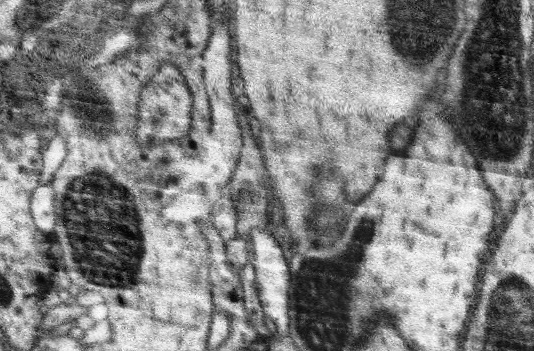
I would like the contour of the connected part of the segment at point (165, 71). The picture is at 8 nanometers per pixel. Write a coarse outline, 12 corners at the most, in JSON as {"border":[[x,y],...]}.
{"border":[[164,61],[141,91],[137,140],[188,136],[194,97]]}

